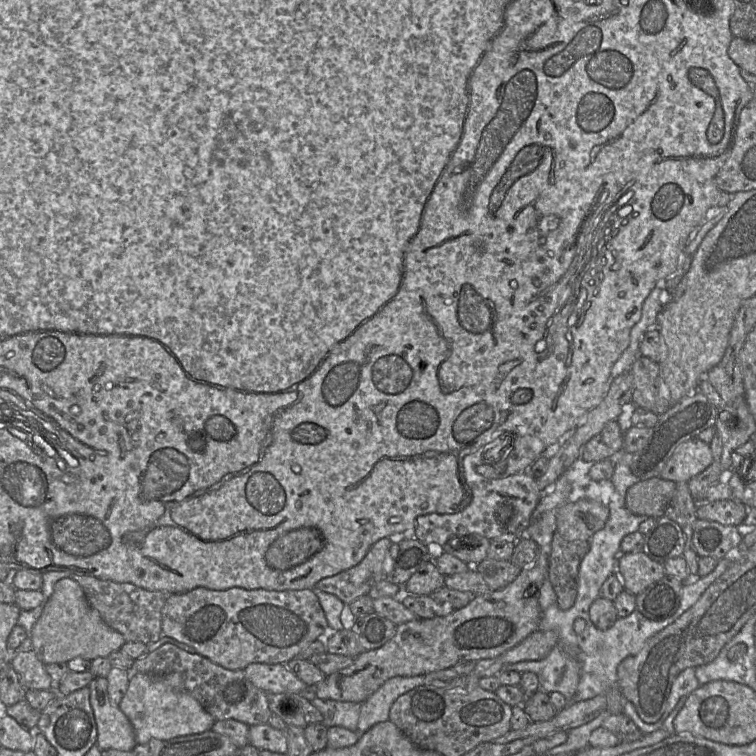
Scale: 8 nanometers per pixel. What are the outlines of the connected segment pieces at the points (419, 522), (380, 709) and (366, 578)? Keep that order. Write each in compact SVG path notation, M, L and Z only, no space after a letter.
M480 450L467 456L464 468L468 483L473 489L473 500L461 511L450 514L430 513L418 516L414 527L414 537L425 545L437 543L450 545L450 539L458 539L467 535L480 535L488 539L504 535L524 537L525 530L532 522L532 515L540 499L546 491L541 491L536 479L530 473L517 473L505 478L482 477L474 471L474 466L480 464Z
M425 675L396 676L384 682L361 703L356 730L359 738L373 725L389 720L390 708L399 696L422 685L425 685Z
M388 537L378 540L356 566L321 579L315 587L335 595L346 605L360 596L369 595L376 583L387 580L393 572L392 544Z

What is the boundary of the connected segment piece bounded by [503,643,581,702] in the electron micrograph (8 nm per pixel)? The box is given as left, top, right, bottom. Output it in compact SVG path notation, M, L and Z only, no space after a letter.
M557 643L547 656L540 660L521 661L503 665L504 670L520 673L533 672L538 676L540 689L551 693L558 691L572 702L577 691L581 666Z

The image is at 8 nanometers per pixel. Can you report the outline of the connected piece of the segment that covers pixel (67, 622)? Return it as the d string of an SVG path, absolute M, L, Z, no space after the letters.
M69 577L63 578L55 584L53 594L32 628L31 638L33 651L45 665L67 663L76 657L89 661L98 657L107 658L111 653L120 651L121 647L127 642L121 633L112 629L102 620L98 611L89 604L81 586Z

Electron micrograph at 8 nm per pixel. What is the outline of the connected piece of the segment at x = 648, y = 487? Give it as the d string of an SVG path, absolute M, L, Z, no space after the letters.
M660 476L653 477L647 480L641 480L633 484L631 487L629 487L626 493L626 506L632 513L636 515L647 516L650 518L661 517L666 514L667 506L671 498L674 496L679 483L684 483L684 482L674 482L674 481L666 480L661 478Z

